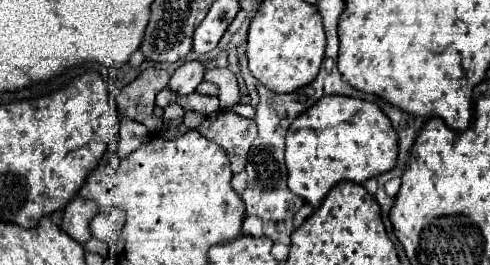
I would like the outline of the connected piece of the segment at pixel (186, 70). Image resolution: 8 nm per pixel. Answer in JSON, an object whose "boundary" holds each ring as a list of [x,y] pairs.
{"boundary":[[[186,62],[172,74],[168,88],[178,96],[188,96],[196,90],[196,86],[202,82],[204,66],[200,62]]]}

